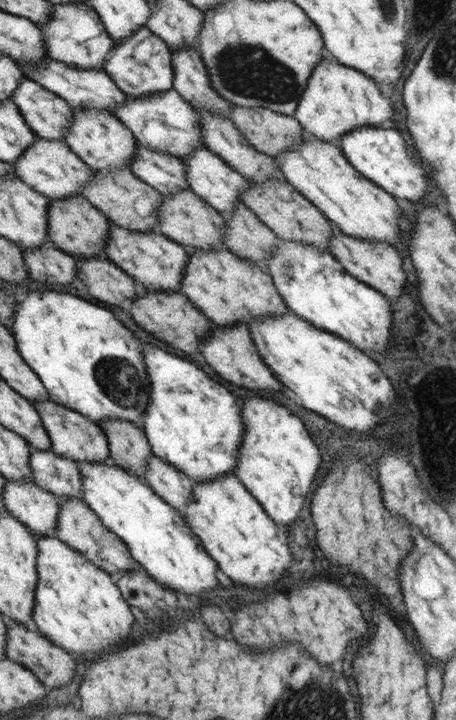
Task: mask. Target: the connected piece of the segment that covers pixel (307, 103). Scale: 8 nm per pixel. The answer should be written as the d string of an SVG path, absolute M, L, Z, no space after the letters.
M323 61L313 70L300 102L292 115L304 127L304 133L337 144L346 133L361 126L380 126L394 114L390 100L380 94L374 79L344 63Z

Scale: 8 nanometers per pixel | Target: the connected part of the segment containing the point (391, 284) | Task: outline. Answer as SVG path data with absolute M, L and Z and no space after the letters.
M335 228L329 252L343 263L350 275L381 291L392 302L396 302L400 298L400 294L404 292L406 278L404 278L404 270L402 270L402 258L398 256L398 252L391 244L354 238L353 235L345 234L344 231Z

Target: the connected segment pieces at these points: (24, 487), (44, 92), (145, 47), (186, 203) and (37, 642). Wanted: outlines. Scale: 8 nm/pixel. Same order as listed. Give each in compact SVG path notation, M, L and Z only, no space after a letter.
M35 479L25 480L25 482L8 480L5 497L9 511L25 522L37 539L57 535L63 509L62 499L57 494L46 490L40 483L35 482Z
M26 78L12 99L21 107L22 114L25 114L26 120L39 136L50 140L66 140L75 120L76 110L65 98L48 90L42 83Z
M145 26L134 36L117 42L111 57L105 64L110 77L131 96L152 96L175 88L177 70L173 49L165 39L160 38L149 26Z
M192 188L164 194L160 231L193 251L228 247L225 243L228 216L214 208Z
M11 621L9 629L8 657L17 662L24 663L33 670L38 678L50 688L62 688L70 684L76 678L78 662L69 650L54 644L45 634L40 631L30 631L23 622Z

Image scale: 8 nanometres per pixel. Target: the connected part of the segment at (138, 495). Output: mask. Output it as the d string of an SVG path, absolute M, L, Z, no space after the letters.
M113 461L107 462L80 462L85 482L84 499L103 518L106 526L114 531L130 546L134 558L143 565L158 582L173 587L174 590L188 596L206 596L220 588L218 570L221 570L217 559L209 553L203 540L193 531L186 515L176 506L166 502L154 487L146 481L146 477L133 474L133 471L122 467Z

